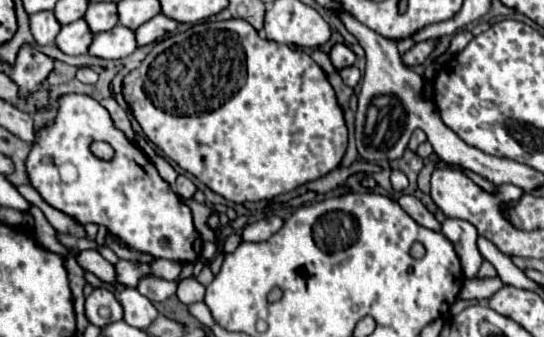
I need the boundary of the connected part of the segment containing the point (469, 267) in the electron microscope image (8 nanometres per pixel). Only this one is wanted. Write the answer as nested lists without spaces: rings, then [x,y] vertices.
[[[447,218],[443,222],[441,232],[453,244],[453,248],[455,248],[455,252],[459,256],[465,278],[475,278],[479,268],[481,268],[481,262],[483,262],[483,256],[479,254],[477,244],[475,244],[477,242],[475,226],[471,226],[465,220],[449,220]]]

